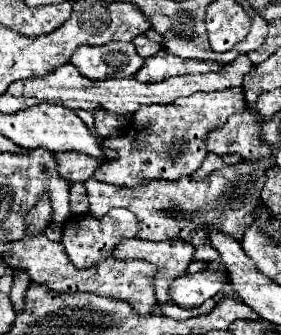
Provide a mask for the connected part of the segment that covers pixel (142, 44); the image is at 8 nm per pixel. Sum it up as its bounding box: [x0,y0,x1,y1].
[132,36,160,58]

